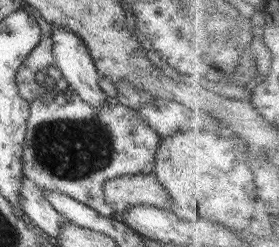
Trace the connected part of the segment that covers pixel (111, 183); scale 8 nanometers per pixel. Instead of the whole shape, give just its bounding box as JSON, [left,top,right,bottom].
[102,173,172,214]

